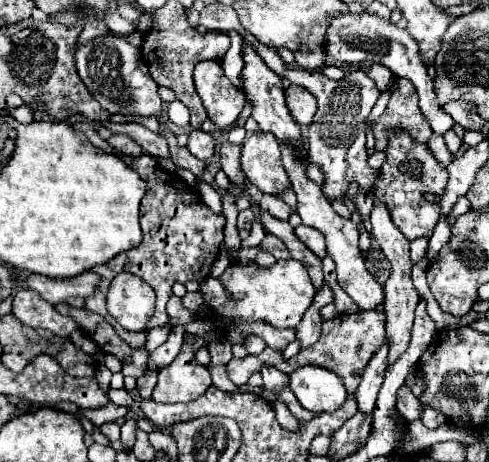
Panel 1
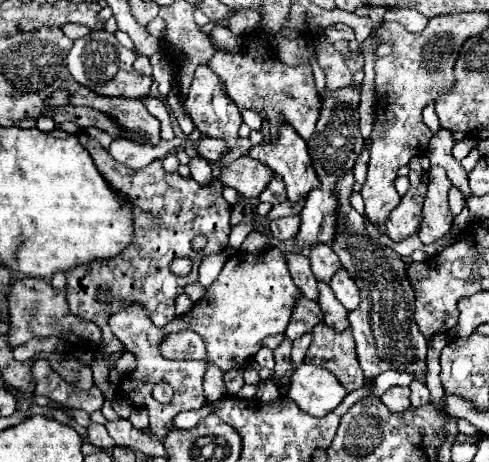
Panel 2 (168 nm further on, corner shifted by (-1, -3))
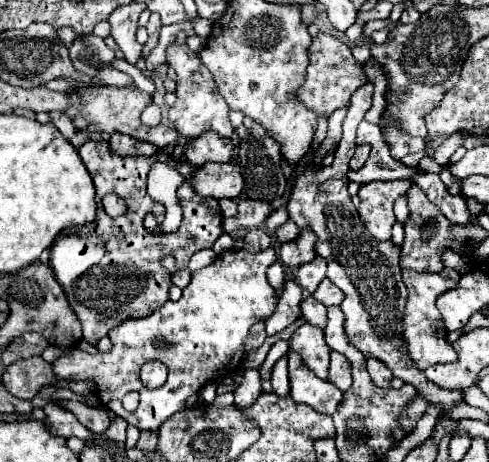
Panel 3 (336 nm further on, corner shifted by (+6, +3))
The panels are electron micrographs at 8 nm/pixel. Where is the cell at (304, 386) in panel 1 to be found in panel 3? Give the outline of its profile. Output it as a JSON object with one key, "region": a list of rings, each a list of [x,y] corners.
{"region":[[[289,352],[289,382],[289,394],[297,404],[307,404],[323,414],[333,414],[343,398],[343,392],[337,390],[337,386],[333,386],[329,380],[317,378],[301,362],[301,356],[293,352]]]}

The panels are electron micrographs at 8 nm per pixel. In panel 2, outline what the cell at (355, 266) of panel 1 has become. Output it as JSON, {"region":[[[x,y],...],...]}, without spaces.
{"region":[[[340,268],[332,280],[330,280],[330,288],[334,292],[334,296],[344,304],[346,310],[354,310],[360,304],[360,292],[356,288],[356,284],[352,282],[352,278],[348,276],[348,272],[344,268]]]}

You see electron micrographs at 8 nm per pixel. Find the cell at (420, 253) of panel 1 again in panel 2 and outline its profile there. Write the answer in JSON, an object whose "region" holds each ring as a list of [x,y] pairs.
{"region":[[[432,166],[430,168],[430,180],[428,180],[428,192],[424,198],[422,208],[422,224],[420,224],[420,240],[424,244],[432,244],[438,238],[442,238],[450,230],[450,206],[444,198],[444,168]]]}

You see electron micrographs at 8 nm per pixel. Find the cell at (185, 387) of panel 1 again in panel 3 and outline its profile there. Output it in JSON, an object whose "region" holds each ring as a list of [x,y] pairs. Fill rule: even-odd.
{"region":[[[273,246],[261,252],[225,250],[213,264],[193,272],[191,284],[183,290],[179,302],[169,300],[151,316],[137,320],[129,318],[109,330],[109,338],[113,342],[113,350],[109,354],[93,356],[83,350],[73,350],[55,360],[53,370],[59,378],[93,380],[97,384],[97,394],[107,408],[113,406],[115,414],[123,416],[139,430],[157,432],[167,418],[187,408],[187,398],[197,394],[203,384],[237,372],[245,356],[245,340],[251,326],[269,318],[277,308],[275,290],[267,282],[267,268],[275,262],[277,252]],[[153,340],[169,340],[173,346],[169,350],[157,350]],[[151,360],[163,362],[169,370],[167,382],[157,390],[147,390],[139,382],[141,366]],[[131,390],[141,394],[139,408],[135,412],[127,412],[121,406],[121,398]]]}

